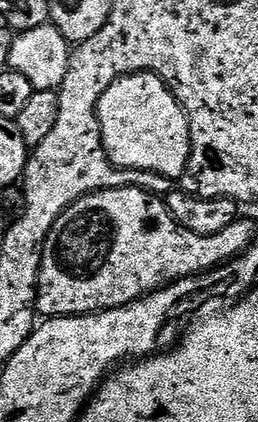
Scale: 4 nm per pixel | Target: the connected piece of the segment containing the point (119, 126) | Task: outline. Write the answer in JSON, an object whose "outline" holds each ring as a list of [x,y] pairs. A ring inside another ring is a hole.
{"outline":[[[152,72],[119,76],[102,94],[96,117],[100,123],[104,152],[113,168],[152,172],[170,182],[179,181],[187,173],[192,153],[188,116],[160,76]]]}

